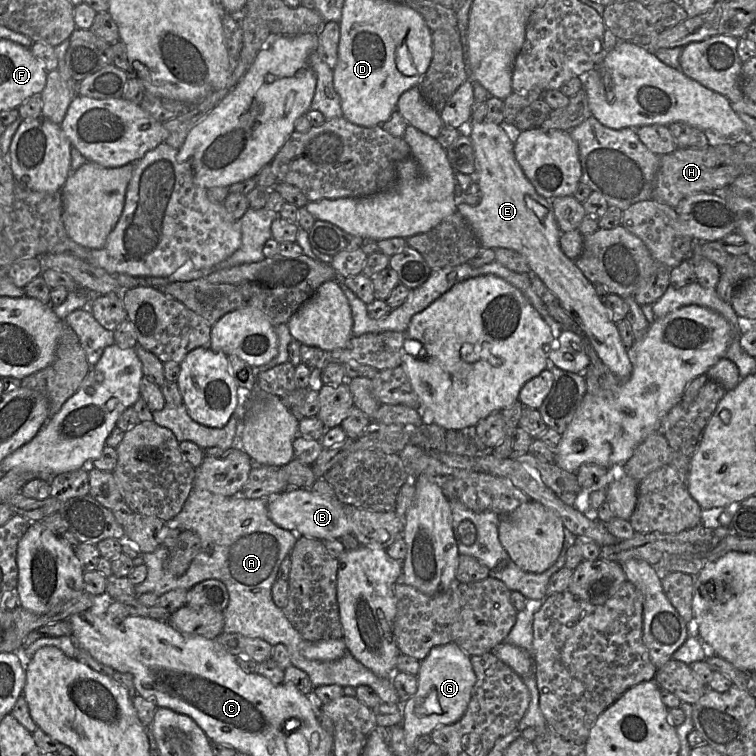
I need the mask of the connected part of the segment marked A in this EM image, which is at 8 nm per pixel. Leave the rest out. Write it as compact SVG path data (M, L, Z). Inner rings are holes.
M194 487L182 510L174 518L166 521L165 525L180 531L195 532L201 541L200 551L181 576L174 576L164 569L164 563L169 556L167 547L160 545L154 552L140 554L147 567L147 576L142 583L135 586L136 596L149 592L161 596L174 589L189 590L204 580L219 580L226 586L229 595L228 605L223 611L222 632L258 637L272 646L284 644L291 664L309 676L314 688L324 685L356 688L365 685L371 687L383 703L400 703L392 680L376 676L349 651L334 661L309 660L301 654L301 644L305 640L287 620L283 610L275 605L271 594L279 567L293 549L298 535L277 526L270 519L268 499L250 499L241 495L223 496Z

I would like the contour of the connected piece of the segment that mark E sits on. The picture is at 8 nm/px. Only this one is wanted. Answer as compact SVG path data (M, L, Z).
M487 120L470 122L469 137L472 141L475 156L475 172L478 174L479 195L481 201L476 206L465 203L457 204L457 211L468 222L482 248L509 248L519 252L526 259L530 274L538 276L544 284L559 298L560 306L565 309L588 336L597 355L620 380L628 378L632 364L627 349L622 342L616 323L611 319L608 309L595 291L594 285L584 276L575 261L568 258L560 247L560 231L552 203L539 195L524 174L514 155L514 143L499 124Z

